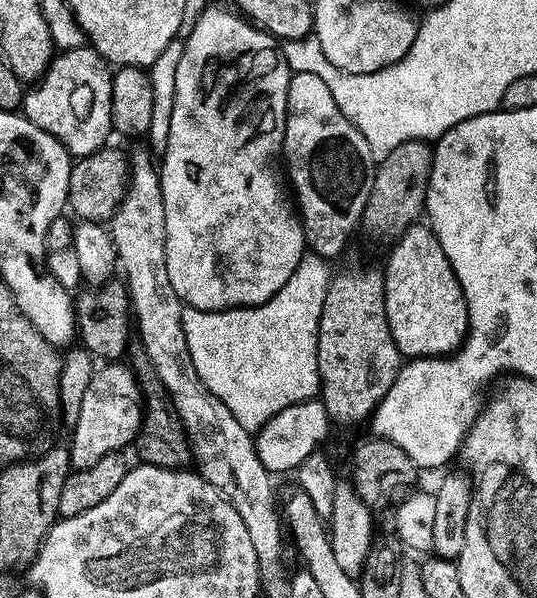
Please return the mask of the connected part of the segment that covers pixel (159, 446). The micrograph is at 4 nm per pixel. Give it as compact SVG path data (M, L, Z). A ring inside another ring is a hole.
M140 344L130 345L127 354L129 358L133 357L131 366L136 373L137 381L141 384L143 395L141 428L135 439L135 447L137 446L138 452L141 453L140 461L150 466L162 466L172 470L188 467L191 462L189 437L185 434L185 429L173 407L168 391L157 378L152 364L149 363L149 358L145 355L145 347Z

